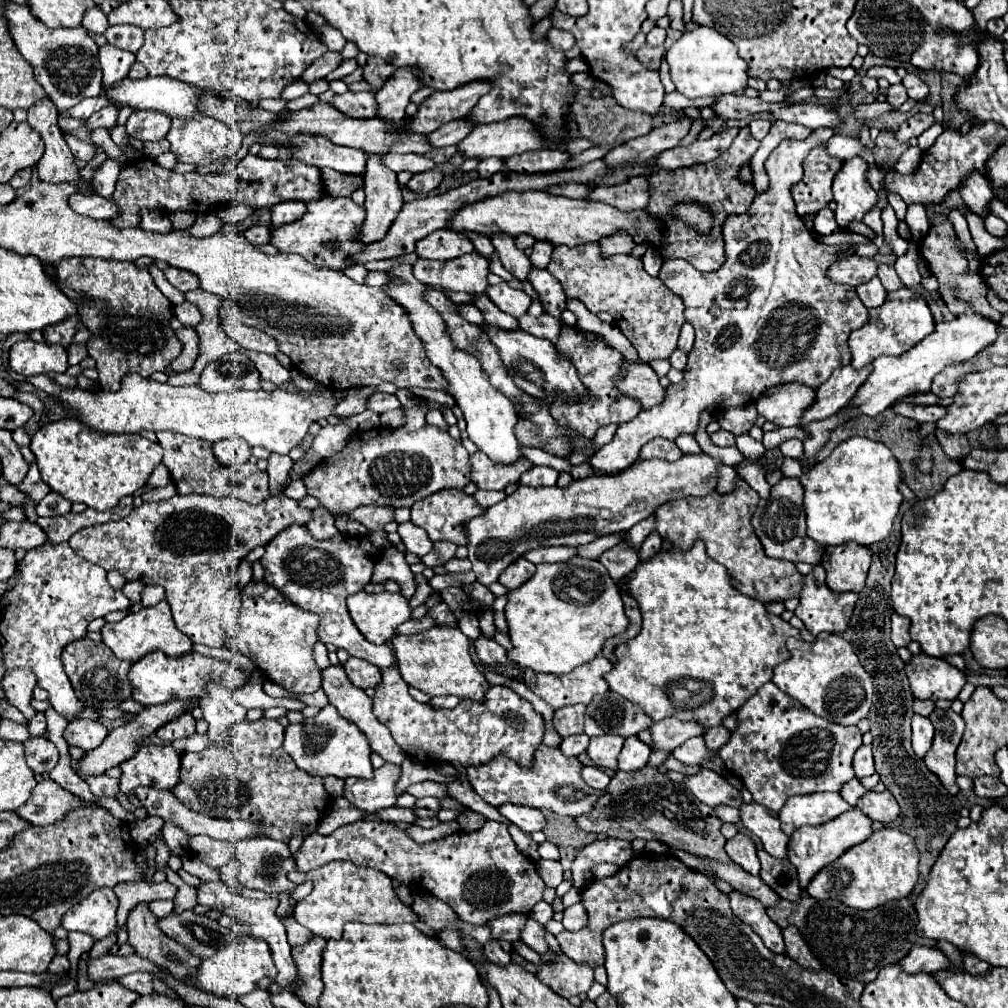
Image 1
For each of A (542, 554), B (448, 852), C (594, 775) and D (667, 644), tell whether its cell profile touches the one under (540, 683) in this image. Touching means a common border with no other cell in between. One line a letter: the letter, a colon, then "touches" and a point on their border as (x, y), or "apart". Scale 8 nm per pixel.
A: apart
B: apart
C: apart
D: touches (605, 679)

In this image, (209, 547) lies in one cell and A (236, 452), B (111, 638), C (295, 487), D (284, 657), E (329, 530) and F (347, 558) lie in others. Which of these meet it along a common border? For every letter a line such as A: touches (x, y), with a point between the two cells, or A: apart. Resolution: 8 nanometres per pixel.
A: apart
B: touches (176, 624)
C: touches (290, 496)
D: touches (232, 626)
E: touches (311, 519)
F: touches (284, 530)

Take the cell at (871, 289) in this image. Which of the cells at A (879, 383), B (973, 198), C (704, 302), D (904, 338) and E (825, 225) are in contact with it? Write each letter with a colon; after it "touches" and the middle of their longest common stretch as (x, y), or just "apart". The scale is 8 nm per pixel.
A: apart
B: apart
C: touches (859, 299)
D: touches (880, 304)
E: apart

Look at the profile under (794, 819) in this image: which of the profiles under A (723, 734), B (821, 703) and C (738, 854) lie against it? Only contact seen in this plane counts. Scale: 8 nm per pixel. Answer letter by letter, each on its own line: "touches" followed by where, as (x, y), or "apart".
A: apart
B: apart
C: apart

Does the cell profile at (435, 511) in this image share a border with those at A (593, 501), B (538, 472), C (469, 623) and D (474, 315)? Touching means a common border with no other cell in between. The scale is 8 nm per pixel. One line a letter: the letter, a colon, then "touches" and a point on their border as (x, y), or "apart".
A: touches (466, 522)
B: apart
C: apart
D: apart

